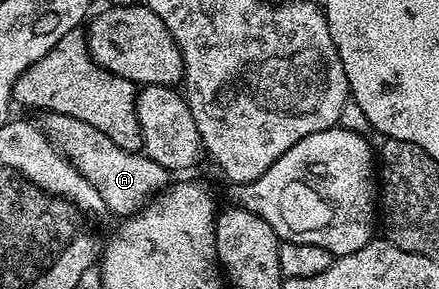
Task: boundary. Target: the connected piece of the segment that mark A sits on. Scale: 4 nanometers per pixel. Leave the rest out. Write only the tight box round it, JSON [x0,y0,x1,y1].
[41,112,169,216]

